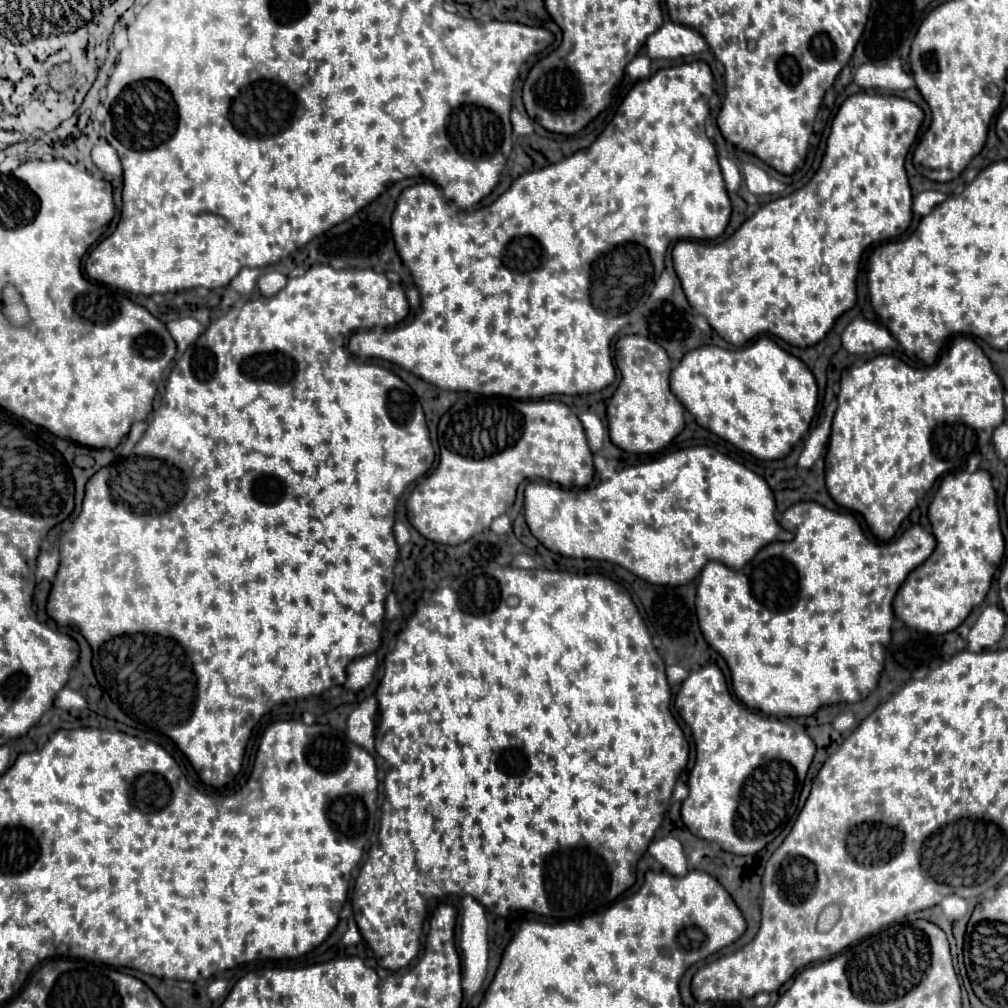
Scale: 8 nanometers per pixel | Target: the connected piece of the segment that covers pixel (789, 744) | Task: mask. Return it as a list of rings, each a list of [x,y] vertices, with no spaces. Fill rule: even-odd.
[[[706,665],[702,669],[698,669],[696,673],[692,673],[680,687],[678,695],[676,695],[676,701],[674,701],[674,707],[678,709],[680,717],[690,725],[692,729],[692,737],[694,737],[694,745],[696,745],[696,763],[694,763],[694,769],[690,771],[690,777],[688,777],[688,797],[682,801],[682,821],[684,825],[690,829],[690,833],[694,833],[696,837],[702,837],[706,841],[714,841],[718,843],[724,851],[728,853],[734,853],[734,855],[754,855],[758,851],[762,851],[784,827],[786,823],[792,819],[792,815],[796,813],[798,809],[798,799],[800,799],[800,791],[802,791],[802,785],[804,785],[804,779],[806,779],[806,773],[808,773],[808,767],[812,763],[812,757],[816,753],[816,745],[814,741],[806,735],[806,733],[794,733],[792,727],[776,717],[766,717],[766,715],[760,715],[760,713],[754,713],[750,709],[746,709],[744,705],[736,703],[732,699],[732,695],[728,693],[728,685],[726,685],[726,679],[722,675],[722,671],[718,669],[718,665]]]

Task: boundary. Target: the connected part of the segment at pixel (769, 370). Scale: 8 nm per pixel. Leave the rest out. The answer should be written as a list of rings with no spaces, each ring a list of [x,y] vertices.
[[[760,337],[740,349],[722,349],[706,345],[686,353],[680,365],[670,375],[670,389],[680,403],[696,417],[696,423],[732,443],[756,459],[784,459],[794,443],[808,431],[818,403],[818,387],[810,369],[790,353],[786,353],[774,339]]]

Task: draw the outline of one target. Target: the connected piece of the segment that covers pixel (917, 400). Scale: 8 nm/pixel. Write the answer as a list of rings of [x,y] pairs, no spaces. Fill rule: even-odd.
[[[956,337],[952,341],[952,345],[948,351],[941,356],[937,364],[931,367],[916,368],[906,365],[904,361],[900,361],[894,355],[878,355],[870,361],[866,361],[860,367],[848,367],[846,371],[842,371],[842,379],[840,379],[840,393],[838,393],[838,409],[834,413],[834,423],[832,423],[832,435],[830,435],[830,445],[828,445],[828,453],[826,453],[826,487],[830,497],[844,509],[852,511],[852,513],[860,513],[868,525],[868,529],[872,531],[872,535],[880,541],[890,541],[894,537],[894,533],[898,531],[900,523],[908,517],[908,513],[918,505],[918,501],[932,489],[932,485],[936,483],[938,477],[950,473],[950,471],[960,471],[966,469],[966,463],[980,453],[992,437],[992,431],[1004,421],[1004,389],[1002,389],[1002,381],[998,379],[996,371],[992,369],[990,359],[984,355],[984,351],[970,339],[970,337]]]

